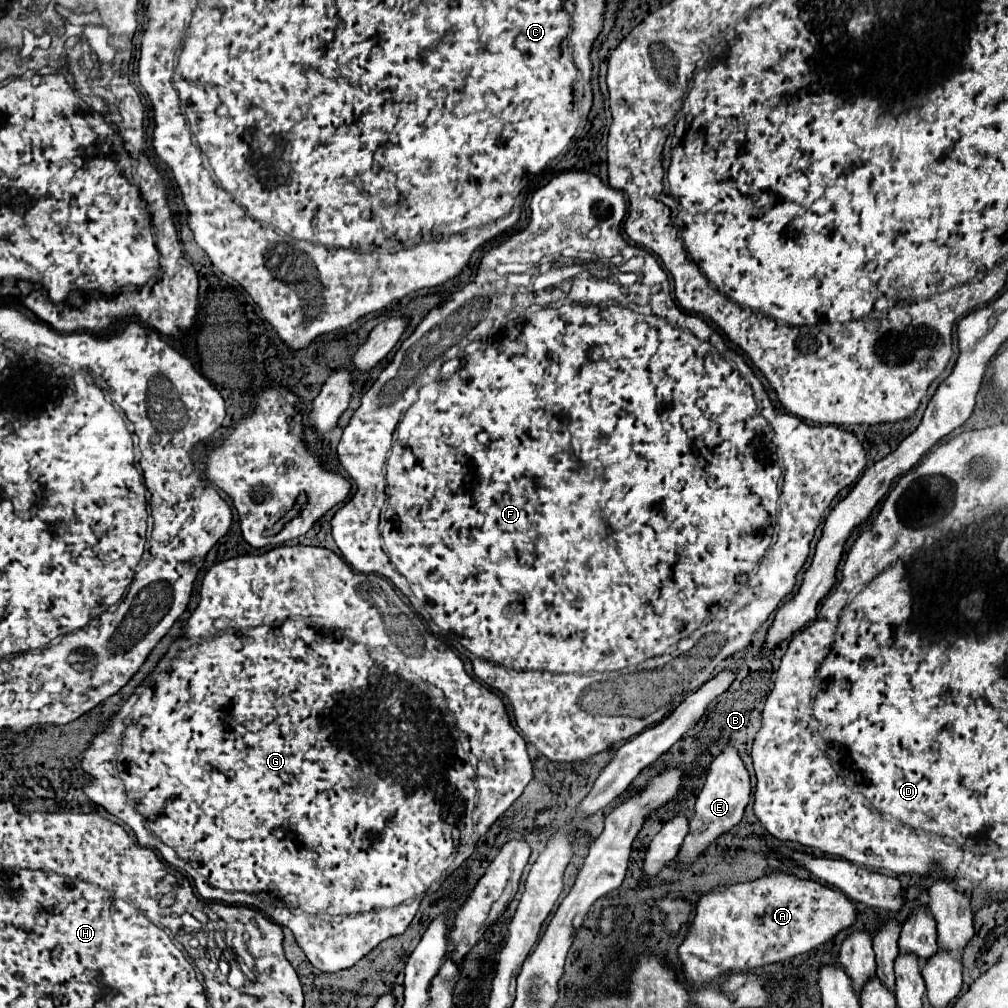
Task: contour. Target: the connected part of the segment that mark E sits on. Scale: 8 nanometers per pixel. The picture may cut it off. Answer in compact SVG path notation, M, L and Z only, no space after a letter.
M728 745L712 763L708 769L708 777L706 783L698 795L696 801L696 811L690 817L690 833L684 839L682 849L678 851L678 863L680 867L690 867L692 861L708 847L708 843L712 843L714 839L718 839L722 833L726 833L730 827L734 827L742 815L744 809L750 801L750 773L738 753L738 749L734 749L732 745Z

